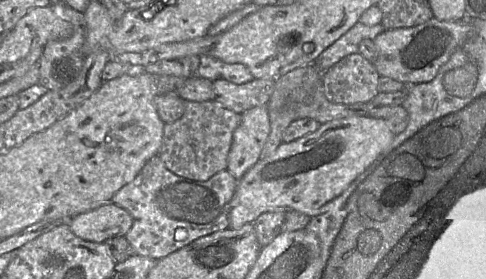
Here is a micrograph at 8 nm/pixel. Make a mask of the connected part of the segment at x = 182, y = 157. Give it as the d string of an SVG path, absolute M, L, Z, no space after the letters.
M215 100L205 102L186 101L183 116L174 123L165 124L161 149L158 153L166 168L174 174L196 181L206 181L227 168L228 155L235 130L241 123L238 114Z

